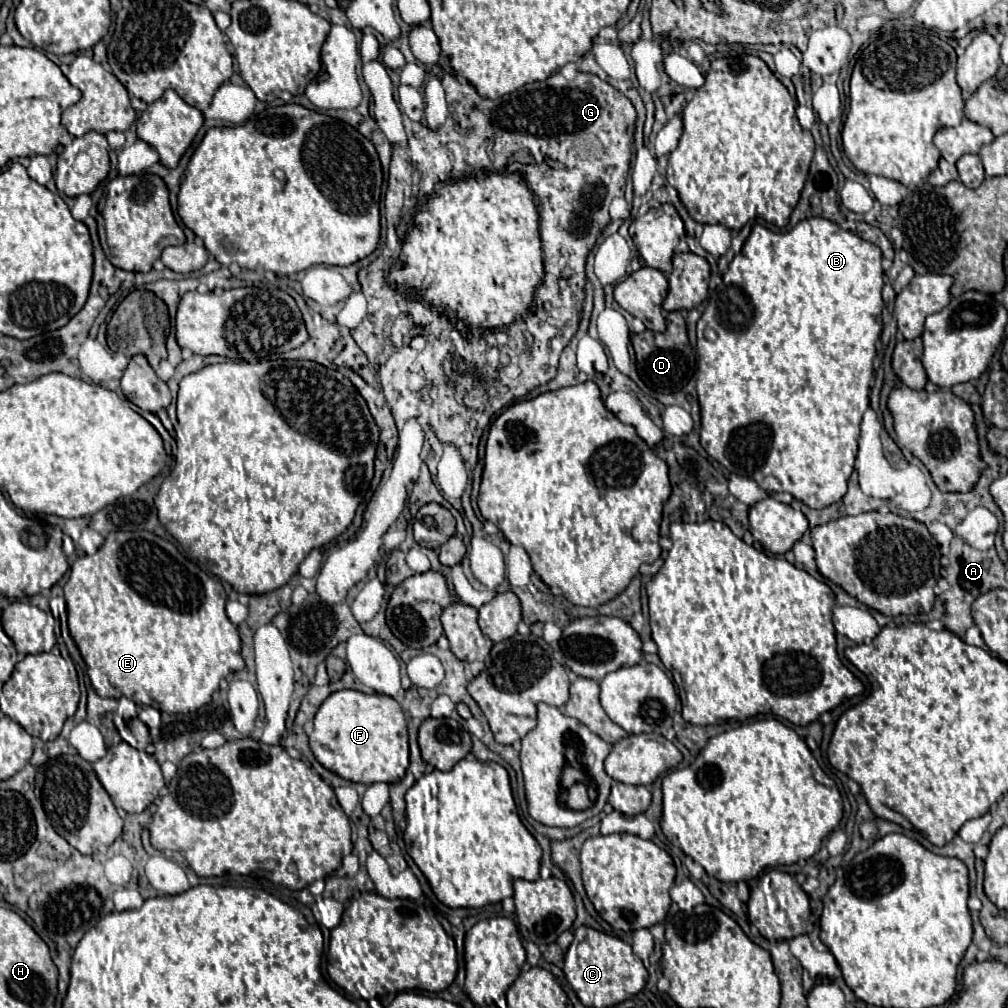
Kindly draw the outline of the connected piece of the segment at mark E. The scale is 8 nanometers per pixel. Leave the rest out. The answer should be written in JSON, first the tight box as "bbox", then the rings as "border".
{"bbox":[63,531,245,713],"border":[[[115,531],[115,533],[109,533],[103,547],[95,555],[79,557],[71,565],[71,575],[69,575],[63,591],[65,591],[65,601],[67,601],[67,615],[69,615],[67,621],[69,621],[71,637],[81,651],[81,657],[83,657],[87,668],[87,675],[99,697],[113,697],[113,699],[127,697],[127,699],[133,699],[137,705],[155,707],[161,713],[191,713],[191,711],[195,711],[195,709],[199,709],[211,701],[211,695],[219,687],[221,679],[225,679],[229,673],[241,671],[245,667],[245,661],[241,657],[241,639],[239,639],[237,627],[229,621],[229,617],[225,613],[227,595],[223,591],[221,581],[217,577],[207,575],[193,561],[189,561],[185,555],[181,555],[173,543],[153,535],[149,531]]]}

